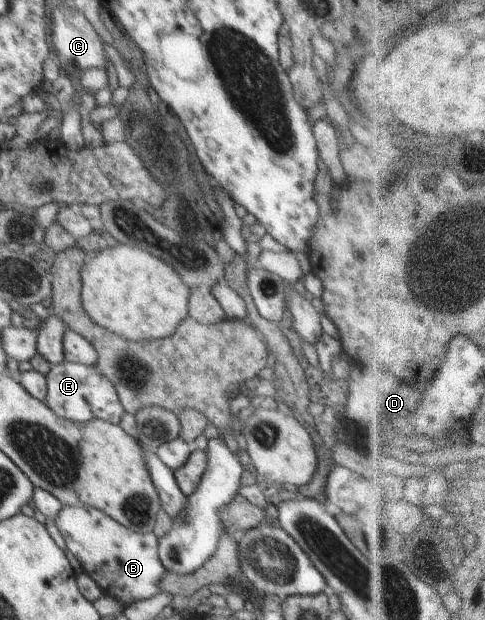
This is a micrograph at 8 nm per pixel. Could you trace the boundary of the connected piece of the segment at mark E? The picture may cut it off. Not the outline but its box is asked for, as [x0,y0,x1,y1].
[45,361,124,425]

